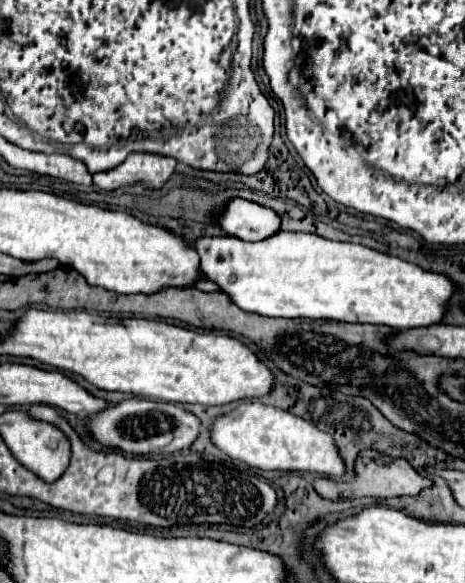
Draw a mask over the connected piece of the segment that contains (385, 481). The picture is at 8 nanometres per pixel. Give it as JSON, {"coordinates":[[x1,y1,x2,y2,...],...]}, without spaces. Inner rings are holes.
{"coordinates":[[362,451,356,459,356,481,354,483,342,483,336,485,336,481,330,479,316,479,314,489,324,497,338,501,340,497,354,499,354,497,376,497,376,499,388,499,388,497,404,497,404,495,418,495,422,489,432,487,432,481,418,475,418,471,406,461,406,459,394,459,378,451]]}

